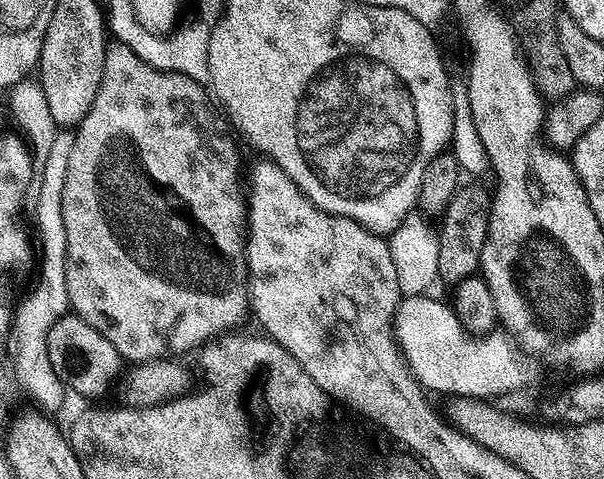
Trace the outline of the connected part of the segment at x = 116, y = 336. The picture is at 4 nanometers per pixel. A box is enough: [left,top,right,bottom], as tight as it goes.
[61,43,248,362]

